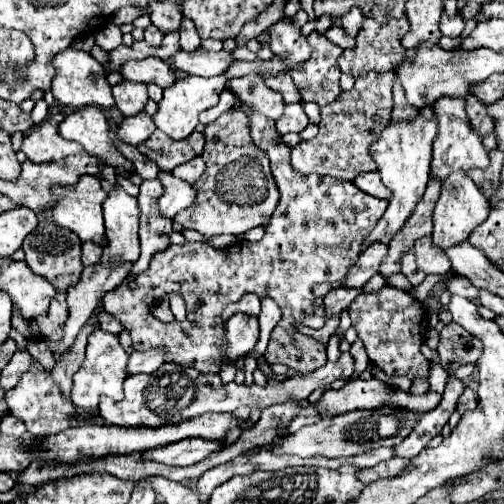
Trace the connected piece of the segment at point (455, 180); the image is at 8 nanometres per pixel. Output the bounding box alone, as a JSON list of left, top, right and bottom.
[432,170,490,250]

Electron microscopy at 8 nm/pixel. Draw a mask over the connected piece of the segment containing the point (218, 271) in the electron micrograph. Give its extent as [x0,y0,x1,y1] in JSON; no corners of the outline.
[104,114,388,374]

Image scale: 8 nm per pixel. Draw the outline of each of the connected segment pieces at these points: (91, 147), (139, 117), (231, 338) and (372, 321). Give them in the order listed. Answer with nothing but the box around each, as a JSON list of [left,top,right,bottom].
[[58,108,132,170],[118,112,156,146],[226,314,258,362],[350,286,428,376]]

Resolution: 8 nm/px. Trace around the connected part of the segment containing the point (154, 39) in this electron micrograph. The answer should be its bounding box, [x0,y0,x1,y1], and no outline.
[144,24,164,46]

